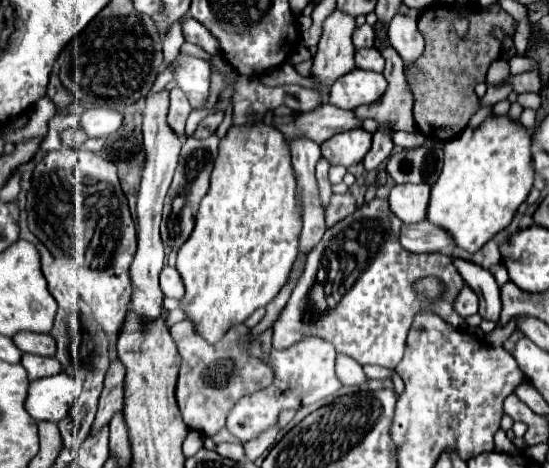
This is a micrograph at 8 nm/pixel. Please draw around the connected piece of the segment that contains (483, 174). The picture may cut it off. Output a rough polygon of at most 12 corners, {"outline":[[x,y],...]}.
{"outline":[[487,117],[445,143],[427,221],[477,253],[533,187],[531,135]]}

